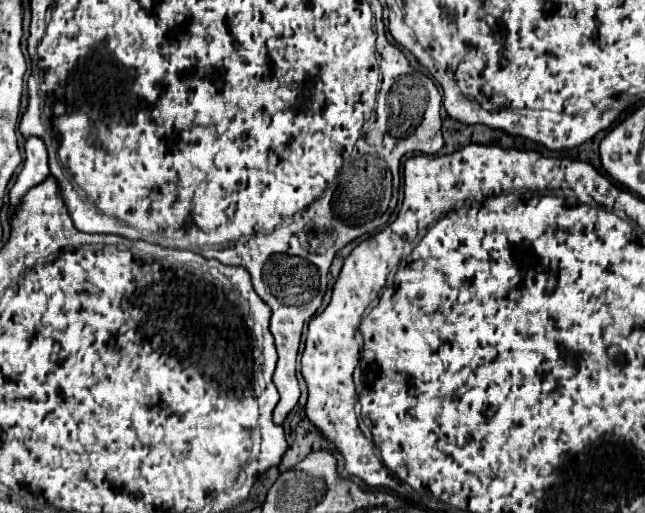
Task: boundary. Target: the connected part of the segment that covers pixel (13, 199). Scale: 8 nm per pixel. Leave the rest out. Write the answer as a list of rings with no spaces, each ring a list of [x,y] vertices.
[[[26,139],[26,159],[22,165],[22,171],[16,179],[16,183],[10,189],[10,207],[8,207],[8,221],[12,221],[22,197],[36,185],[44,183],[50,177],[48,169],[48,155],[44,149],[44,143],[40,139]]]

